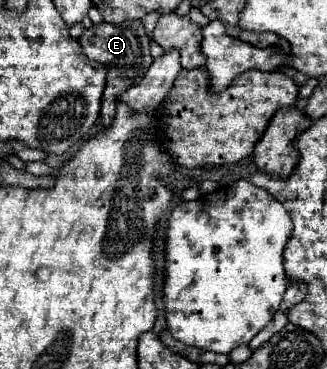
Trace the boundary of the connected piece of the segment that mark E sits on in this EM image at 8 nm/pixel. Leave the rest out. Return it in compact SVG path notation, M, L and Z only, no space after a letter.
M124 20L122 24L108 24L108 22L94 24L82 32L80 44L90 60L96 60L108 68L116 68L116 70L108 70L108 78L106 78L104 100L108 102L114 102L122 92L138 84L138 80L142 80L142 76L146 74L146 68L150 68L152 64L150 38L144 32L142 20Z

